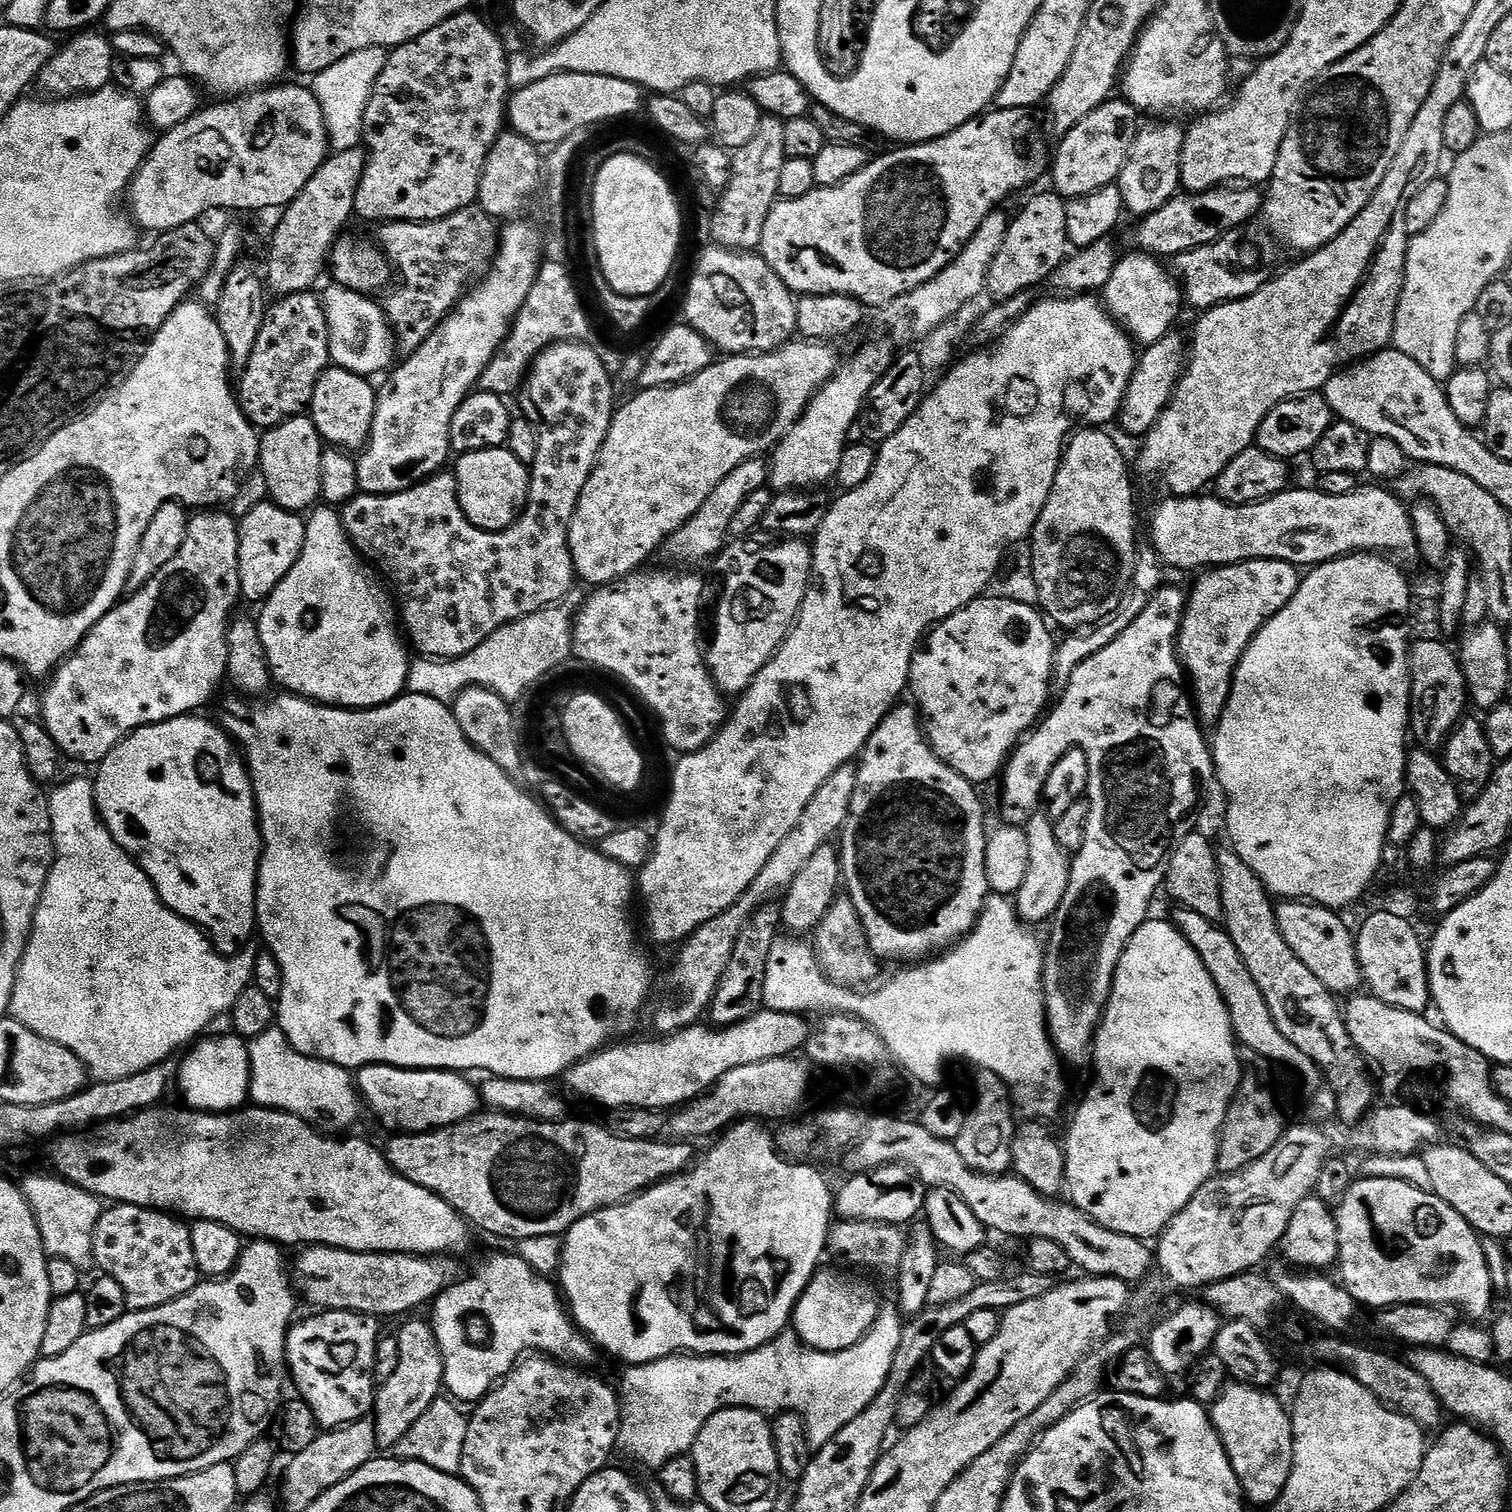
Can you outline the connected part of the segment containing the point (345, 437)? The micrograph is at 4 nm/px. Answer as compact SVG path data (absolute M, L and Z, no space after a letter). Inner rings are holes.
M330 366L318 378L314 386L314 398L310 405L310 418L325 445L356 454L363 449L374 426L377 389L371 379L354 374L345 368Z

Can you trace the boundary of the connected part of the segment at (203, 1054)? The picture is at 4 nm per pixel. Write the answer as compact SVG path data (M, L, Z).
M227 1035L216 1036L213 1040L204 1038L193 1043L196 1045L188 1057L179 1063L178 1088L180 1084L180 1096L188 1103L185 1105L189 1109L223 1114L243 1109L249 1103L250 1089L254 1084L254 1064L250 1059L250 1048L244 1037Z

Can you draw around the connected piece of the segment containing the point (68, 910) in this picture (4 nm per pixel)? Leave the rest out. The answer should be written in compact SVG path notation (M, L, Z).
M91 779L68 780L65 784L59 784L60 783L57 783L55 787L51 789L53 792L50 792L50 795L48 796L48 809L52 812L52 842L54 845L52 869L48 875L46 886L42 890L42 898L38 902L38 910L34 914L32 933L28 939L28 945L24 951L24 956L20 959L20 969L16 971L16 985L12 991L10 1016L11 1019L22 1022L22 1026L26 1026L30 1030L34 1030L34 1034L38 1034L50 1042L58 1042L58 1046L66 1046L66 1050L70 1050L73 1056L77 1056L84 1063L84 1067L88 1069L89 1073L91 1073L97 1081L130 1078L130 1074L138 1074L138 1070L146 1070L158 1062L169 1059L169 1057L173 1055L172 1051L176 1048L176 1039L178 1039L179 1036L196 1036L192 1038L203 1037L205 1033L207 1033L204 1031L206 1031L207 1028L210 1027L211 1024L223 1014L223 1012L224 1015L231 1013L234 1002L238 998L238 994L242 994L242 990L246 990L252 984L252 971L254 970L254 962L256 961L256 952L252 950L245 950L243 952L236 953L234 956L224 956L216 947L214 947L211 940L208 939L208 933L205 932L204 929L198 927L197 924L191 924L191 922L186 918L182 918L178 914L174 914L174 910L164 907L164 903L160 901L156 895L156 887L154 887L149 881L147 874L140 869L139 864L137 864L127 852L122 850L122 846L118 846L118 842L110 834L110 830L104 824L104 821L100 819L100 813L96 810L96 790L93 781Z

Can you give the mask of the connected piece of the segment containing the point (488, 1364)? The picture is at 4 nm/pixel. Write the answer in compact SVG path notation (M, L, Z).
M518 1254L490 1257L469 1280L461 1278L441 1292L430 1311L430 1323L444 1359L444 1386L460 1402L483 1400L525 1354L547 1354L561 1362L575 1362L580 1366L588 1366L598 1355L596 1345L577 1328L559 1287L549 1277L536 1273Z

